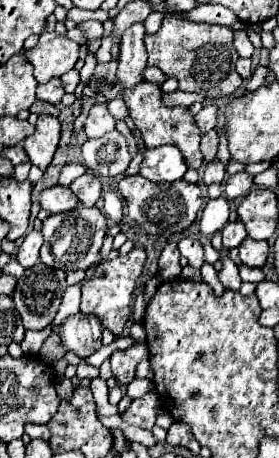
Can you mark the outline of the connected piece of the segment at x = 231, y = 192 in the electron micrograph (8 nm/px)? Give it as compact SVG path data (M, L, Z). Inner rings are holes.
M238 172L238 174L230 176L228 182L226 182L226 198L234 200L234 198L240 198L240 196L246 196L254 186L252 178L254 176L250 176L248 172Z

